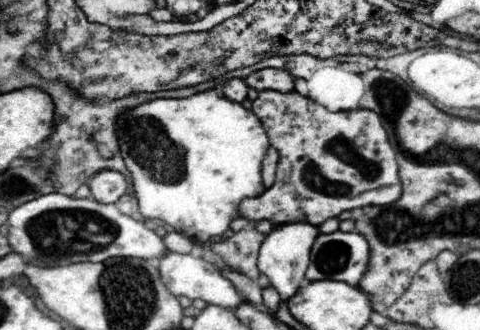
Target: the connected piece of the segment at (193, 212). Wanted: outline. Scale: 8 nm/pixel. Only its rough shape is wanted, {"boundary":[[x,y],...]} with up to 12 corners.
{"boundary":[[217,91],[117,121],[145,219],[207,243],[263,193],[267,133]]}

